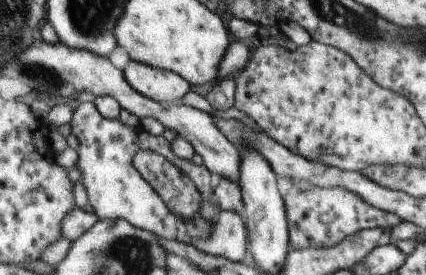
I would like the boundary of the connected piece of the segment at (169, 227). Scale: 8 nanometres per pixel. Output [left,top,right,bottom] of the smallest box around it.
[71,102,221,245]

